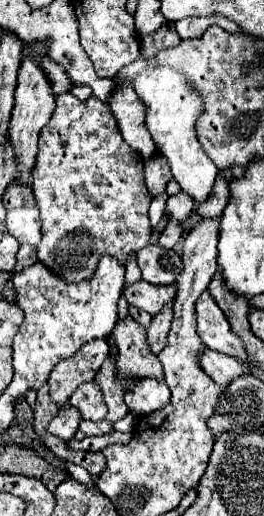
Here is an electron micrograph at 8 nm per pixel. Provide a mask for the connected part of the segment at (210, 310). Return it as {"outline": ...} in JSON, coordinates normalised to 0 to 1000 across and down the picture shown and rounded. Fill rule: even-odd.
{"outline":[[[780,562],[742,581],[750,651],[788,674],[909,694],[917,705],[932,705],[932,682],[917,663],[894,655],[894,647],[879,647],[864,620],[841,612],[833,597],[818,589],[795,589],[788,578],[795,578],[795,566]]]}

